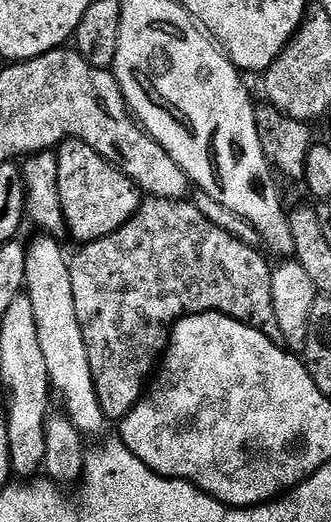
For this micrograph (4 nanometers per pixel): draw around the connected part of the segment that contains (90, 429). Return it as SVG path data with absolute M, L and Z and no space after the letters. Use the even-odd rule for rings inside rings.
M39 235L27 245L27 283L25 295L33 303L33 319L37 319L37 339L41 339L41 355L45 355L45 367L51 377L56 394L63 396L66 416L70 417L75 428L84 435L95 433L105 424L103 409L99 406L93 375L89 371L89 355L85 351L85 339L81 335L81 323L77 323L77 307L73 307L73 283L69 257L63 254L60 242L50 235Z

